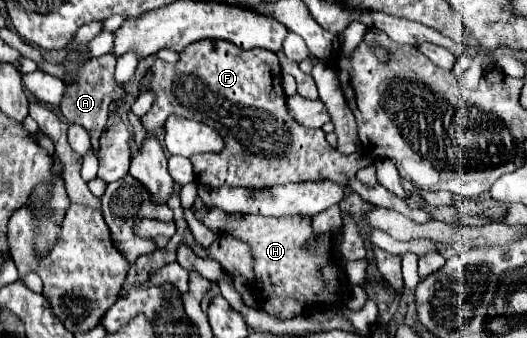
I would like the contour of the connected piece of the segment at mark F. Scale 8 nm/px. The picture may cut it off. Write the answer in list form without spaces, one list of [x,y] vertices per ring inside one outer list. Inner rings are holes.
[[[227,40],[193,42],[187,46],[187,50],[181,52],[179,62],[175,64],[169,64],[161,58],[155,60],[149,90],[157,92],[155,104],[141,118],[149,132],[159,128],[159,120],[167,120],[169,116],[181,116],[189,120],[201,120],[221,134],[225,148],[219,154],[191,156],[197,184],[203,184],[207,188],[219,188],[229,184],[257,190],[265,186],[275,186],[279,182],[315,182],[315,180],[331,180],[345,186],[347,180],[353,178],[361,166],[371,164],[371,158],[365,156],[363,152],[339,154],[339,150],[327,144],[323,130],[307,128],[289,116],[287,96],[281,86],[281,64],[275,52],[263,48],[239,50],[237,46],[231,46],[231,42]]]

